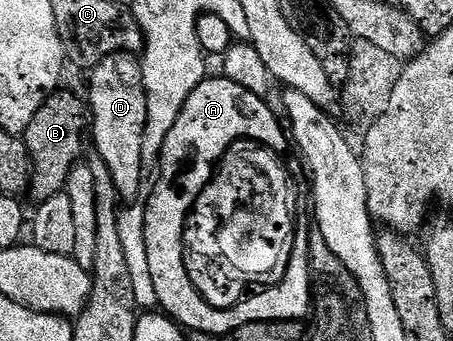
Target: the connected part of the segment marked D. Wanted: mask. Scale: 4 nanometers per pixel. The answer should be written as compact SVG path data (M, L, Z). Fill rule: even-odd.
M119 53L107 56L92 67L87 106L91 111L91 130L95 153L105 161L115 180L118 199L133 200L141 190L141 177L145 174L145 146L147 147L147 96L143 84L141 63L134 55Z

